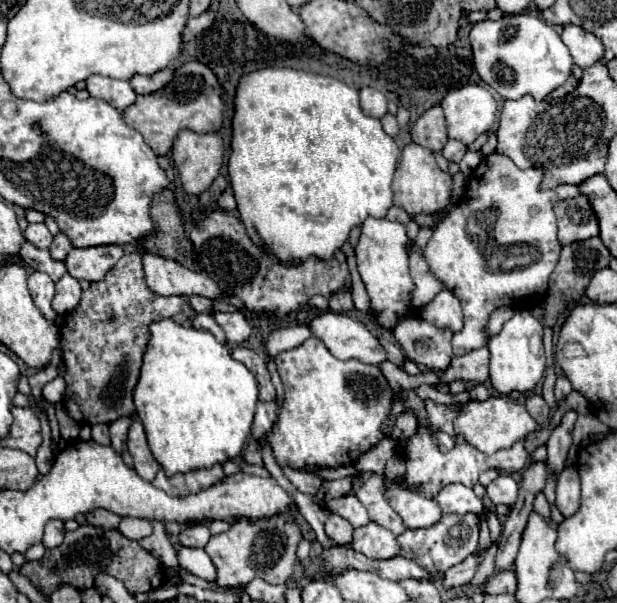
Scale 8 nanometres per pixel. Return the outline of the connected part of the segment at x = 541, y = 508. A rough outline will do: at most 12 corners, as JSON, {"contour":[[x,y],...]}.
{"contour":[[538,494],[534,500],[534,510],[540,514],[548,524],[550,506],[548,506],[544,494]]}

